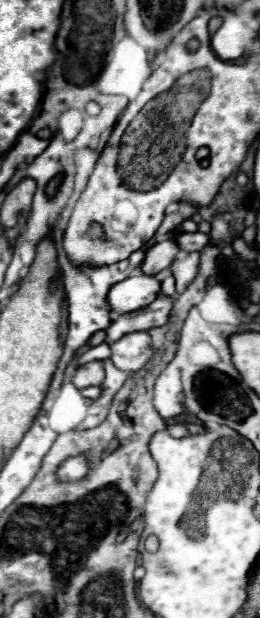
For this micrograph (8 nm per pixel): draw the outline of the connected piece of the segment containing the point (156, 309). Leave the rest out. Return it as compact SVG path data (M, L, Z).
M158 296L146 308L140 308L138 312L128 312L126 316L120 316L118 320L114 320L106 328L106 332L108 332L106 342L112 344L112 342L120 340L122 336L126 336L126 332L140 332L140 330L150 330L150 328L156 328L156 326L164 326L168 316L170 316L172 304L174 304L174 298Z

